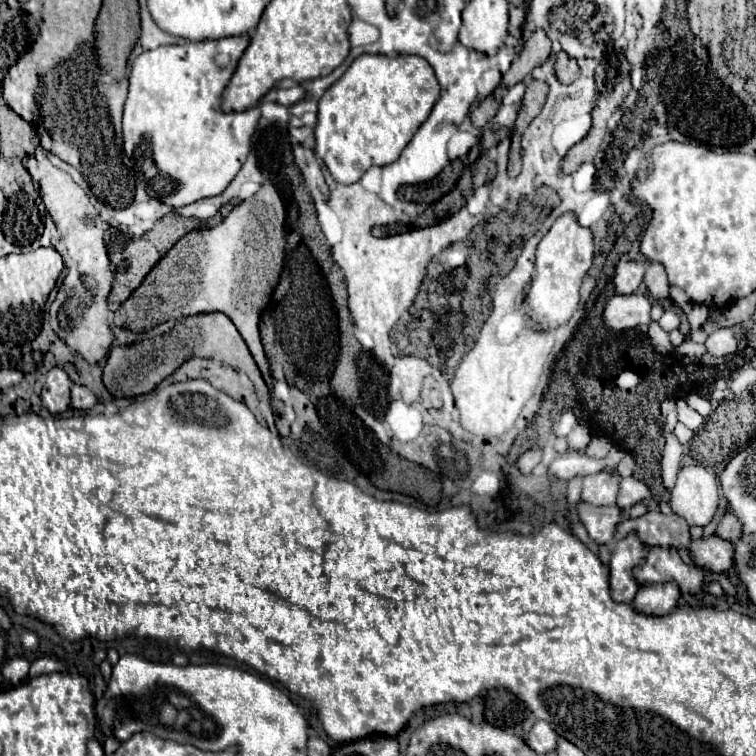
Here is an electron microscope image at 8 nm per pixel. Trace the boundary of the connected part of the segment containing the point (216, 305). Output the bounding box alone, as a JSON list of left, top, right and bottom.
[114,183,286,381]

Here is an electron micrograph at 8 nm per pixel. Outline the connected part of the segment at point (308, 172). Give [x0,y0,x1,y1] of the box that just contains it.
[294,145,330,201]

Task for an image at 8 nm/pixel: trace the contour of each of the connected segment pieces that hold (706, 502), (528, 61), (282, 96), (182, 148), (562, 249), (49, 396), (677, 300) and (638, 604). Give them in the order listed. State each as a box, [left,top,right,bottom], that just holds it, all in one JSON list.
[[670,465,718,525],[502,29,552,87],[260,85,306,107],[122,35,260,209],[526,213,594,329],[40,367,72,415],[670,285,694,313],[634,583,680,615]]

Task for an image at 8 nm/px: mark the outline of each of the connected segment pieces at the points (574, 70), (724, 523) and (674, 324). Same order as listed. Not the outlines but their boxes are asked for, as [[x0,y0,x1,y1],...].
[[556,51,578,85],[716,513,742,541],[658,311,680,331]]

